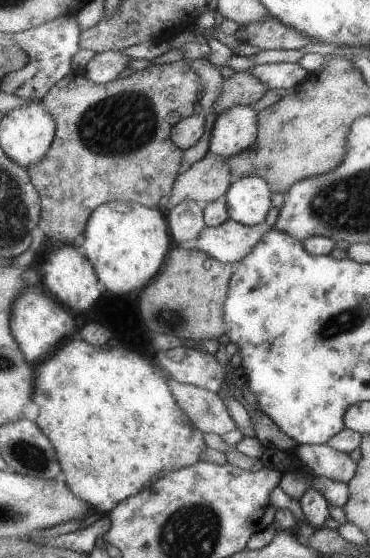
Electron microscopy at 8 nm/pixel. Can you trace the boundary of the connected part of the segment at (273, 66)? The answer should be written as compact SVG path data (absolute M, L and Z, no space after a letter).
M264 63L249 69L266 89L283 88L294 90L300 86L310 74L296 63Z

